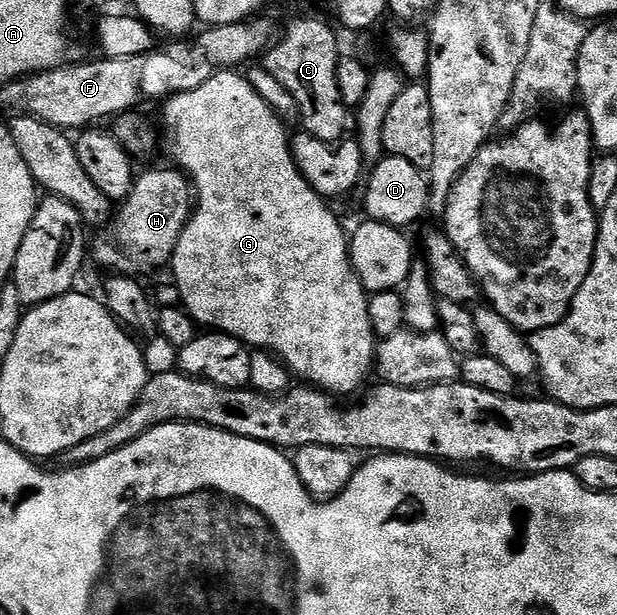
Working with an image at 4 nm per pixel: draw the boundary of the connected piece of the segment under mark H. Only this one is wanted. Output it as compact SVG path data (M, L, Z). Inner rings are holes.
M168 165L160 171L147 171L136 178L127 198L118 204L113 215L115 239L123 247L110 247L103 243L94 248L93 259L103 267L115 267L119 273L139 273L163 267L175 257L175 247L181 233L193 214L193 188L191 180L182 171Z

